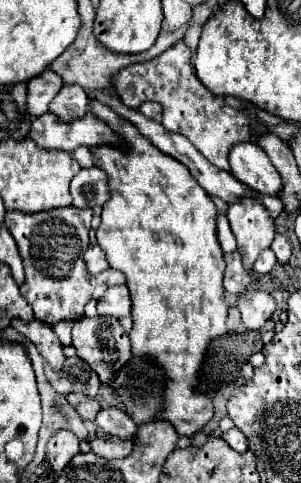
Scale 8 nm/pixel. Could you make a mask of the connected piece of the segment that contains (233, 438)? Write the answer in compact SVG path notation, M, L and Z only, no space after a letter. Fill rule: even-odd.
M233 427L233 429L229 429L227 433L223 433L223 439L229 443L229 447L233 447L235 451L247 451L247 439L245 439L245 435L237 429L237 427Z

